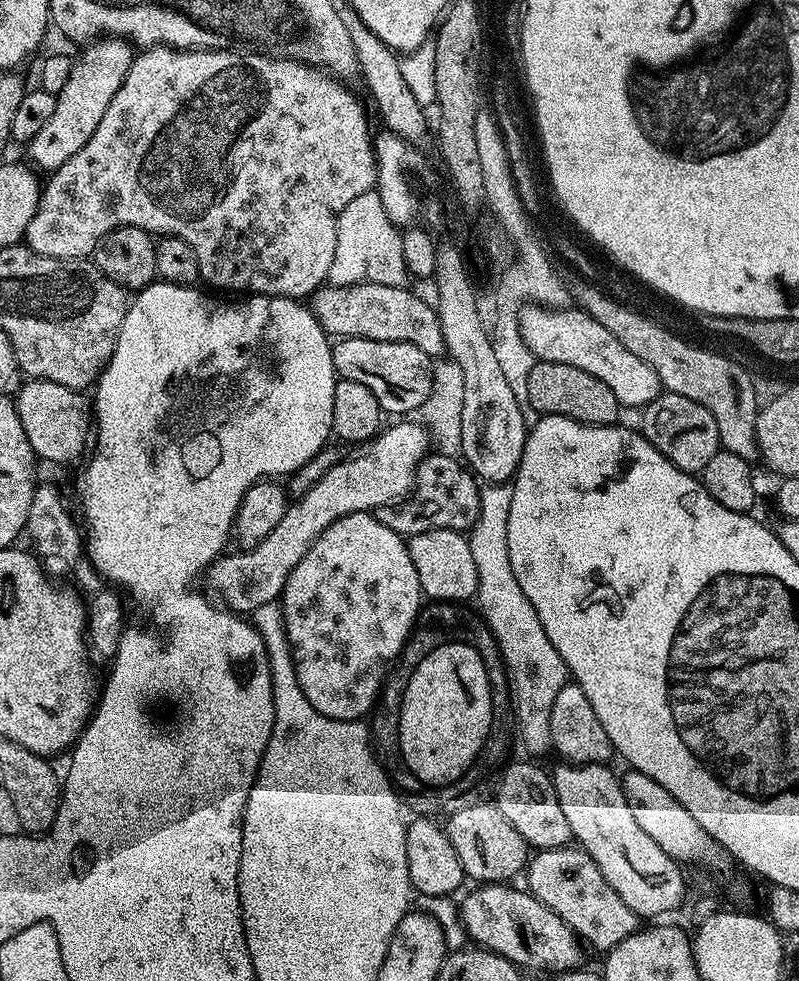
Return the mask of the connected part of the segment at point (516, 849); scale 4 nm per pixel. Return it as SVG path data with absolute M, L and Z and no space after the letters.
M495 803L468 804L460 808L446 823L446 831L450 838L450 846L454 846L454 854L458 854L458 862L462 862L464 875L469 881L486 884L503 884L512 882L516 875L525 871L530 859L530 846L502 818Z

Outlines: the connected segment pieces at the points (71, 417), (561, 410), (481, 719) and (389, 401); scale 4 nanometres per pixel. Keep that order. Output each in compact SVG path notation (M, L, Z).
M32 378L24 383L28 384L21 386L14 399L22 430L26 430L26 438L37 457L52 464L64 464L74 459L84 447L87 449L90 444L89 401L87 404L77 389L58 386L58 382Z
M539 361L530 370L529 382L530 406L546 416L565 416L580 424L616 424L619 421L622 406L613 391L605 382L594 378L576 366L564 365L562 362Z
M439 644L408 673L400 703L400 753L409 773L419 778L421 785L455 785L476 761L493 723L490 678L471 644Z
M349 336L337 339L332 344L332 361L336 367L339 379L358 382L366 386L378 398L381 413L393 412L393 417L404 418L407 412L419 413L423 403L431 394L433 361L418 346L410 342L374 342L370 338L350 338Z

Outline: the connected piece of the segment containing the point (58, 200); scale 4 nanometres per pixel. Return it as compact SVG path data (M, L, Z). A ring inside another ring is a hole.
M167 46L143 49L133 59L122 86L118 86L118 94L106 106L106 114L102 114L102 122L98 122L98 130L94 130L90 142L47 177L38 210L24 232L28 249L55 260L82 260L91 257L101 240L115 228L134 226L153 234L182 238L198 258L200 280L232 292L228 294L288 296L303 301L325 287L330 262L334 262L334 246L338 246L338 218L342 210L358 194L376 187L376 153L373 133L368 133L368 116L359 98L329 73L296 60L277 60L251 50L245 53L243 56L240 50L181 50Z

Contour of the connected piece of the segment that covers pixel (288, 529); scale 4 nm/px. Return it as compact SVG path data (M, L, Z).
M420 422L416 424L392 423L396 424L390 425L389 428L387 425L367 447L360 450L365 450L365 452L360 452L357 456L350 457L349 460L341 459L313 488L295 497L289 503L286 514L282 514L282 522L278 522L278 526L274 526L274 530L270 530L270 534L266 534L263 540L253 543L249 552L236 552L233 556L221 554L216 557L213 564L206 570L206 577L208 576L209 586L220 595L219 603L225 609L237 614L250 614L258 610L258 606L266 606L266 602L279 601L280 595L284 593L286 578L290 576L294 566L302 562L302 554L310 550L310 546L320 537L322 530L326 530L326 526L338 522L338 518L346 518L346 514L375 513L377 508L395 505L403 501L400 499L411 488L413 491L417 483L416 469L420 467L421 462L430 452L430 435L424 424Z

